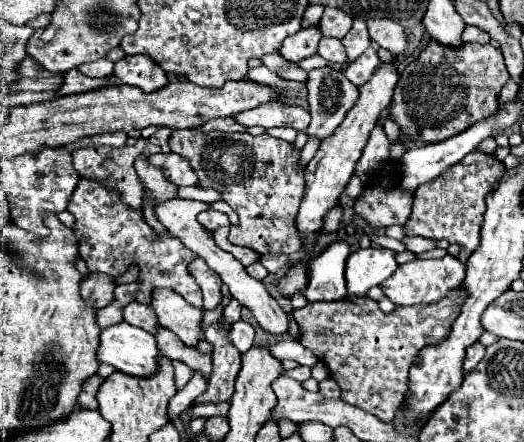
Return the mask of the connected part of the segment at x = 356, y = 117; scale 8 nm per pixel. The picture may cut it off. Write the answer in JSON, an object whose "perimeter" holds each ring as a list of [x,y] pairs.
{"perimeter":[[[383,62],[371,74],[371,78],[363,86],[359,86],[359,98],[355,102],[355,106],[347,112],[347,116],[339,124],[339,128],[335,128],[335,132],[321,142],[321,148],[317,150],[315,158],[307,164],[307,170],[305,170],[307,190],[305,190],[305,196],[303,196],[299,214],[297,214],[297,228],[305,234],[305,244],[307,246],[313,246],[313,242],[317,238],[317,232],[323,224],[325,212],[339,200],[343,188],[347,186],[349,178],[353,176],[355,164],[361,158],[361,152],[363,152],[363,148],[369,140],[371,130],[377,126],[381,112],[385,112],[389,108],[395,84],[397,84],[395,62]]]}

